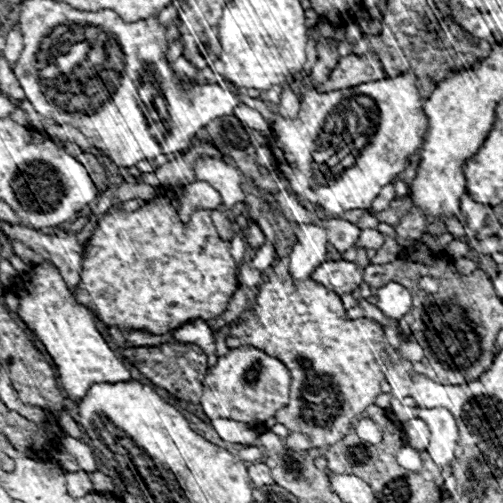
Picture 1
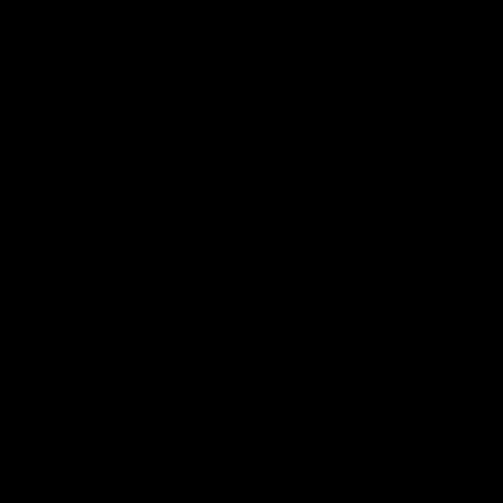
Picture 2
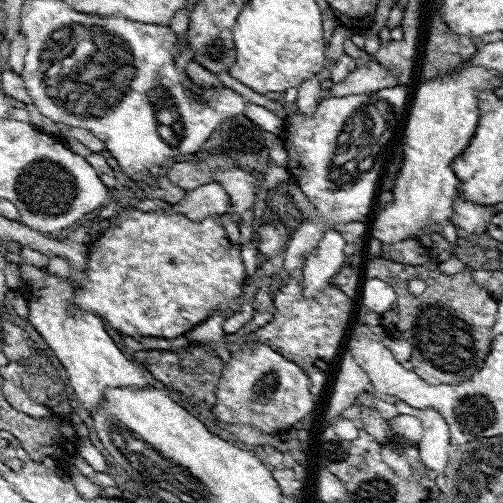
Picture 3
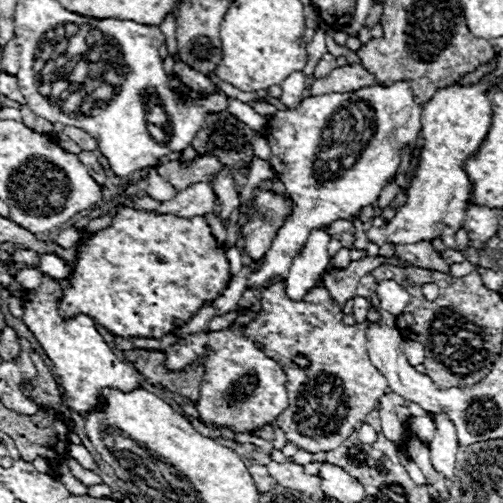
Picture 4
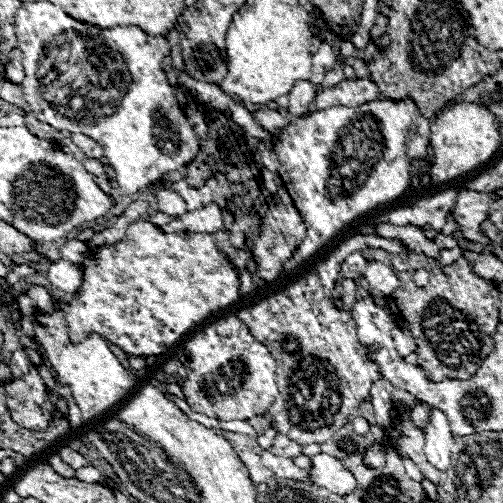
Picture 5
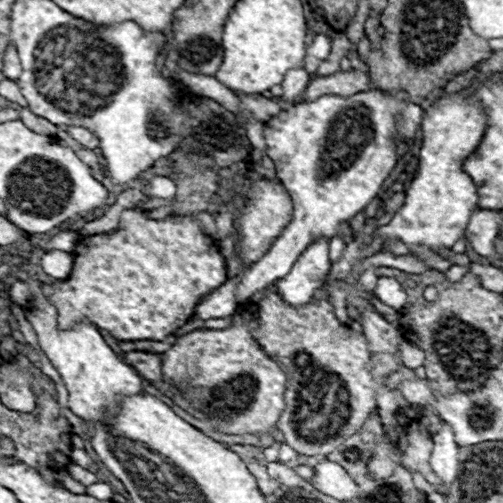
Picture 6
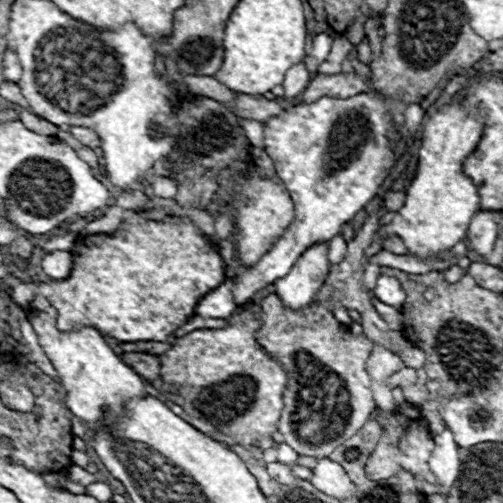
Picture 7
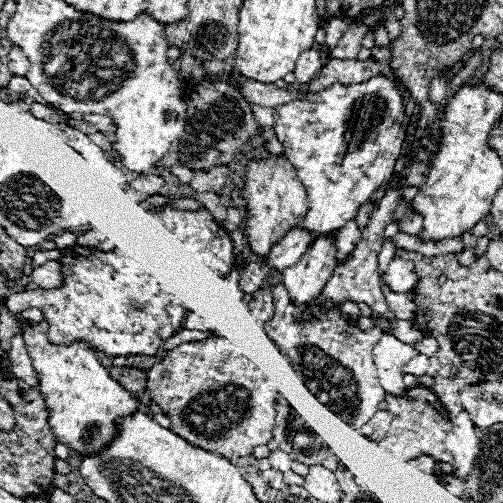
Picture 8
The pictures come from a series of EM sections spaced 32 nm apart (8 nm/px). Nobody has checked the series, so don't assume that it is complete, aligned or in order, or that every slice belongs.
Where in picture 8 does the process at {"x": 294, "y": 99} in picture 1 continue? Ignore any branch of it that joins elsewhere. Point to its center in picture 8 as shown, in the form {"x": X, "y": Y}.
{"x": 311, "y": 64}

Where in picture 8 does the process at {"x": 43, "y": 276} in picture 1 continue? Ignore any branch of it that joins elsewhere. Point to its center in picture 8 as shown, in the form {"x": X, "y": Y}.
{"x": 84, "y": 403}

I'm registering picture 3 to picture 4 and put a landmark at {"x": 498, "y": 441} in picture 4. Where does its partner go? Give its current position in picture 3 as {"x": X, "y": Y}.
{"x": 492, "y": 440}

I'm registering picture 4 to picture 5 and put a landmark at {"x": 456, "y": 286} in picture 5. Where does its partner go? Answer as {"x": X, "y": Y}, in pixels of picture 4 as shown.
{"x": 465, "y": 299}

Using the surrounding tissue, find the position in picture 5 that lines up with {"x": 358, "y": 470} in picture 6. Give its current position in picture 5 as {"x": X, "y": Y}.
{"x": 352, "y": 461}

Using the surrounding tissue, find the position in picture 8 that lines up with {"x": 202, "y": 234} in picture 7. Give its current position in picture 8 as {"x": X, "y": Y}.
{"x": 216, "y": 218}

